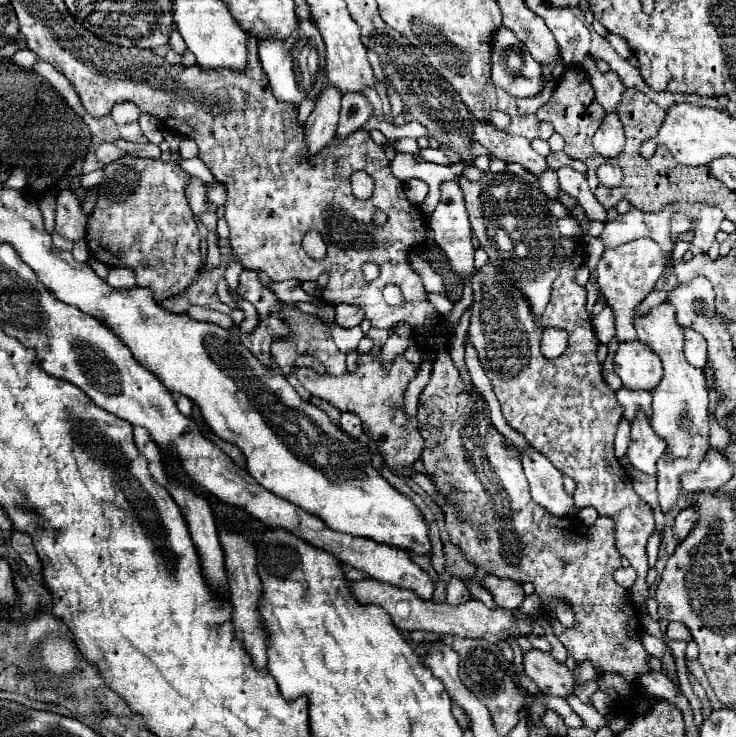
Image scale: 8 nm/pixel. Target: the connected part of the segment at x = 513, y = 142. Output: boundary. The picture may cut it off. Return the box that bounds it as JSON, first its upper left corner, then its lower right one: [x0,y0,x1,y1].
[474,121,548,177]

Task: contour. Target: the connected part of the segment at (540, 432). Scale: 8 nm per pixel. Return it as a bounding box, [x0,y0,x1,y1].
[468,239,654,613]

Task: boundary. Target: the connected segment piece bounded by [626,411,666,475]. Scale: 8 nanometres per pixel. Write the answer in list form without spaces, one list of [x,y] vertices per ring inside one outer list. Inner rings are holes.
[[[640,411],[632,423],[632,441],[628,447],[628,461],[642,473],[656,475],[656,461],[662,457],[666,443],[654,433],[646,415]]]

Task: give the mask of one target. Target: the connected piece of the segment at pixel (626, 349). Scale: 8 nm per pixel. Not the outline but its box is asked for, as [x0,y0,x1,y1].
[614,341,662,391]

